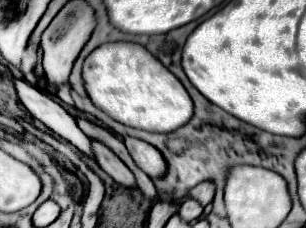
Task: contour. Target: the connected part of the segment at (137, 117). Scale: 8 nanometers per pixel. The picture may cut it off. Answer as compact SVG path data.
M113 42L95 48L85 58L81 76L91 102L125 126L167 134L193 116L193 102L183 84L139 44Z

